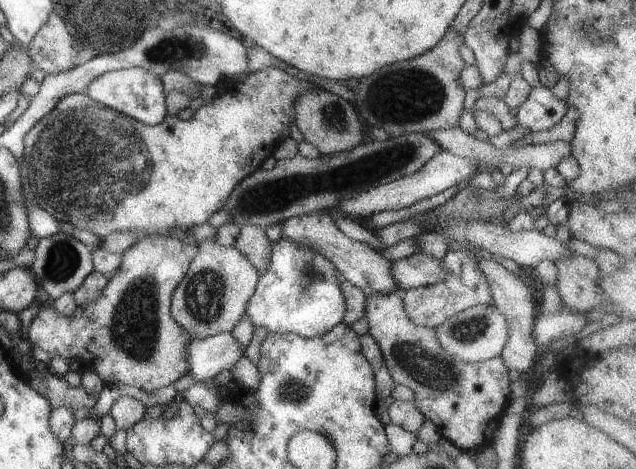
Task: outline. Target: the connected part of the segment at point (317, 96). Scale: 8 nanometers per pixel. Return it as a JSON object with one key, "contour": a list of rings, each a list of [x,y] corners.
{"contour":[[[306,90],[294,99],[292,103],[292,124],[297,126],[303,142],[311,144],[317,148],[319,155],[343,152],[353,148],[362,141],[362,131],[364,125],[357,118],[353,105],[325,90]]]}

